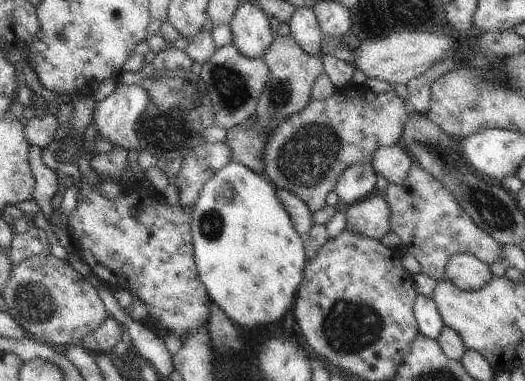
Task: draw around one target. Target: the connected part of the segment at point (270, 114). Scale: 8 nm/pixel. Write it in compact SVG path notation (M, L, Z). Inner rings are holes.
M275 36L273 43L267 48L267 51L261 55L262 60L267 64L269 73L265 87L258 99L257 107L251 116L255 117L255 123L248 126L245 123L239 126L232 127L226 133L225 143L229 146L231 155L230 162L238 163L248 167L251 171L265 177L265 162L264 153L267 147L267 142L270 140L272 133L287 121L293 114L303 111L313 100L311 98L315 79L320 73L324 72L322 58L319 56L310 56L305 53L297 42L291 37Z

